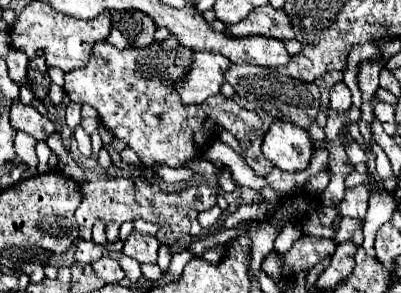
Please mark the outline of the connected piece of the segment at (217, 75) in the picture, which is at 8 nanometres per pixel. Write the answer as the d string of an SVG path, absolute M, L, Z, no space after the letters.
M196 51L196 57L192 61L192 69L188 77L176 83L176 89L184 101L188 103L204 103L206 97L218 95L220 87L224 83L224 73L228 71L228 57L222 57L220 53L212 51Z

